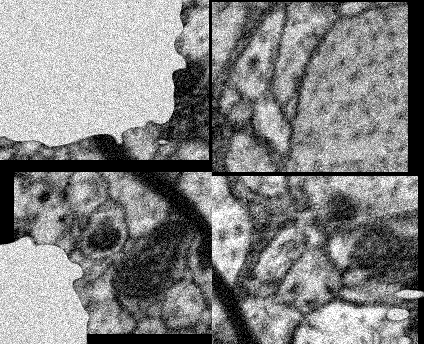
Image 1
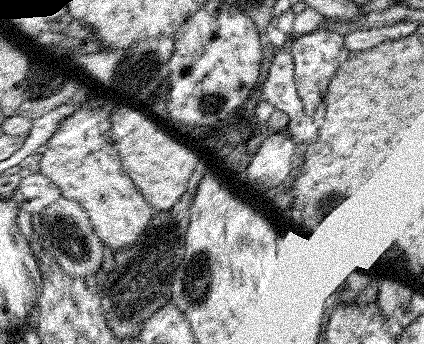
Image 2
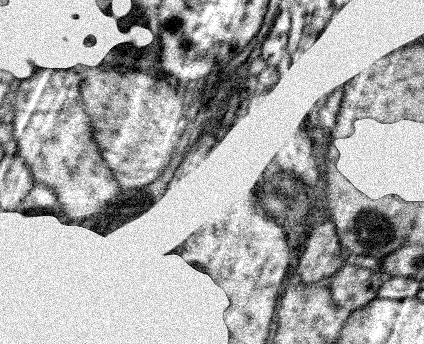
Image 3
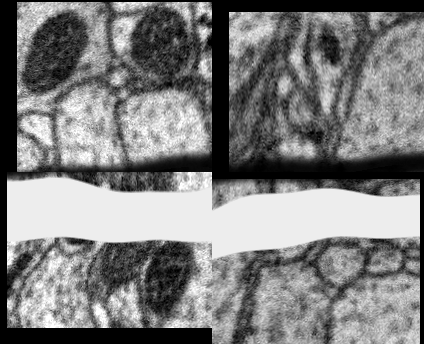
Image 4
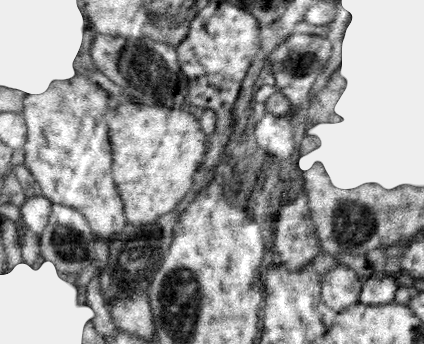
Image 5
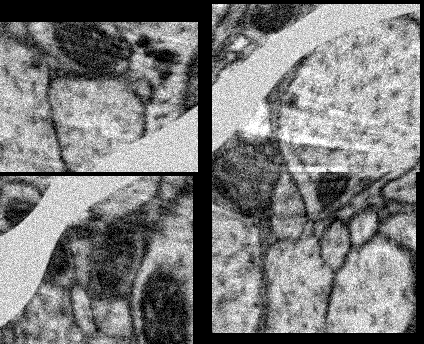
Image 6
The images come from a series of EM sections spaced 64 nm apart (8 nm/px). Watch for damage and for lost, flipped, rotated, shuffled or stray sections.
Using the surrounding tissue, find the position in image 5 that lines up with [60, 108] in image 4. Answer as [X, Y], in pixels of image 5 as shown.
[33, 105]

